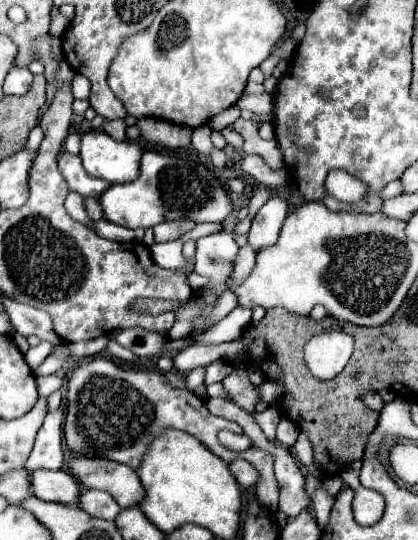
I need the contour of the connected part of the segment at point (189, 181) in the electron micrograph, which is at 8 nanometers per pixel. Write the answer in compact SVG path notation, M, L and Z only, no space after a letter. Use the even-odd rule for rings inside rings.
M145 151L141 157L141 171L135 181L113 183L101 193L99 203L103 207L103 217L121 227L155 227L163 221L183 219L191 215L191 221L217 221L221 223L231 213L231 201L227 191L217 183L205 167L193 167L189 161L179 157L161 155L157 151Z

